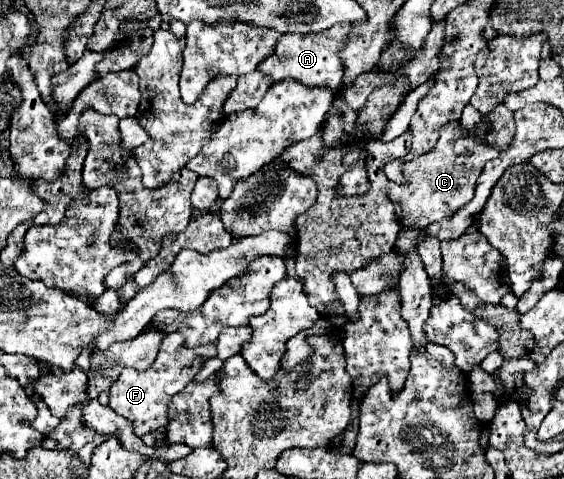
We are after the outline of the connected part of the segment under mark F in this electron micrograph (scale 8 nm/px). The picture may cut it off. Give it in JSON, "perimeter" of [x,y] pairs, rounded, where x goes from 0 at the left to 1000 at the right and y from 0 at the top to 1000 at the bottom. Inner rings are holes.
{"perimeter":[[[298,697],[284,722],[277,756],[262,772],[216,772],[216,781],[195,810],[195,852],[234,881],[241,910],[266,902],[291,906],[298,889],[298,843],[305,839],[305,827],[323,818],[330,802],[340,797],[369,743],[376,743],[372,727],[333,731],[323,722],[323,701]]]}

